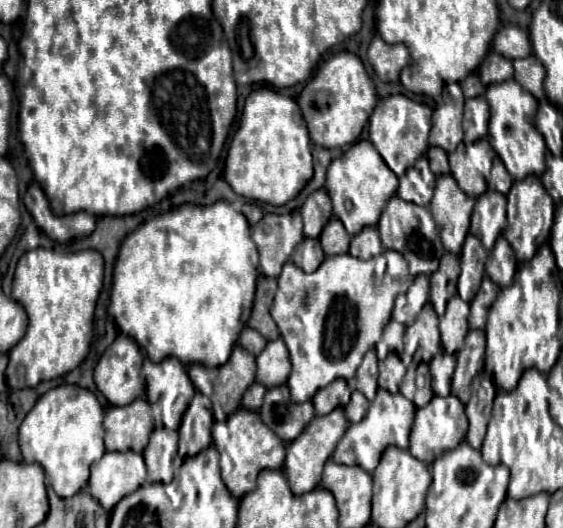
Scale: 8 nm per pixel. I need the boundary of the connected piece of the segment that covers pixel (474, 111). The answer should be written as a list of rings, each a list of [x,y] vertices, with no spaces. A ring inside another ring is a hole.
[[[483,96],[477,98],[469,98],[465,102],[465,118],[463,118],[463,130],[465,130],[465,138],[463,142],[475,142],[479,138],[487,138],[489,130],[489,104],[485,102]]]

